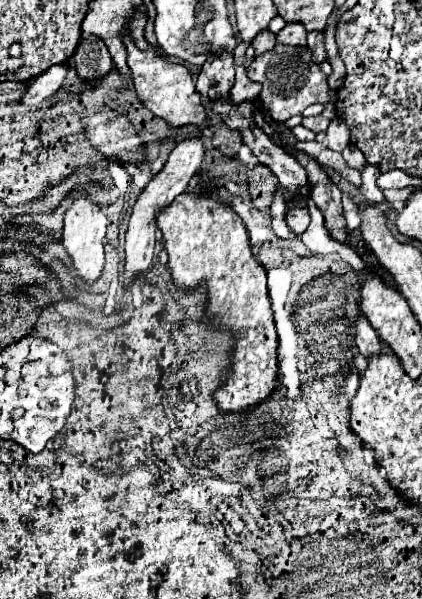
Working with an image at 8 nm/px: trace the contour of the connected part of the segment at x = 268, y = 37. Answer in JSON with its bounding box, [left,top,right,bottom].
[252,30,276,56]

